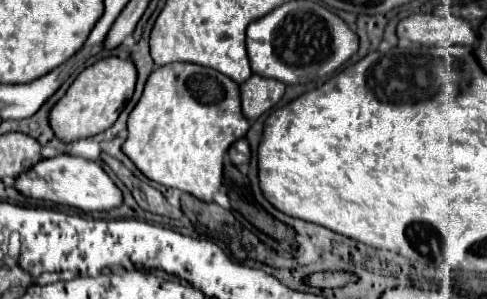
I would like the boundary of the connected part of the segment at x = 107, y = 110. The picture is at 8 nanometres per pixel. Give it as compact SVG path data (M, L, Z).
M104 57L94 65L86 67L70 85L66 95L58 101L58 105L50 111L50 125L56 137L62 139L64 143L70 143L80 137L94 137L110 129L116 123L124 105L132 99L136 89L136 79L138 71L132 59Z

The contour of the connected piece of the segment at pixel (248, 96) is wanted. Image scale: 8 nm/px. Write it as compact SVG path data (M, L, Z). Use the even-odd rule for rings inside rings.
M250 77L240 91L242 91L242 109L248 121L256 121L262 113L270 111L278 101L284 97L286 85L282 81L272 81L264 77Z

